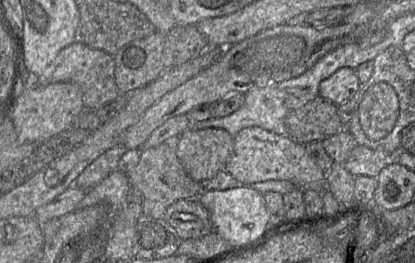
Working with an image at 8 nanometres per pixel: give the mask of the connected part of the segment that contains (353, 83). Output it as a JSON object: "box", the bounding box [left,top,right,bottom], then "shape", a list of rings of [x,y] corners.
{"box":[319,67,361,105],"shape":[[[343,67],[322,81],[319,95],[341,105],[354,97],[361,85],[356,69]]]}

